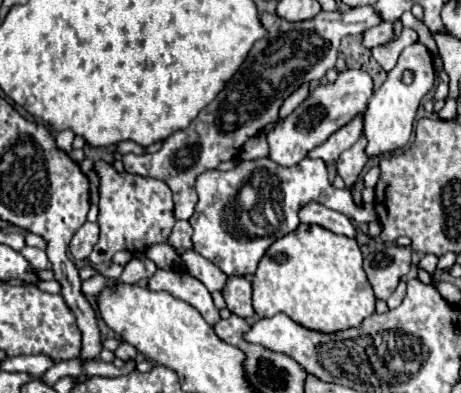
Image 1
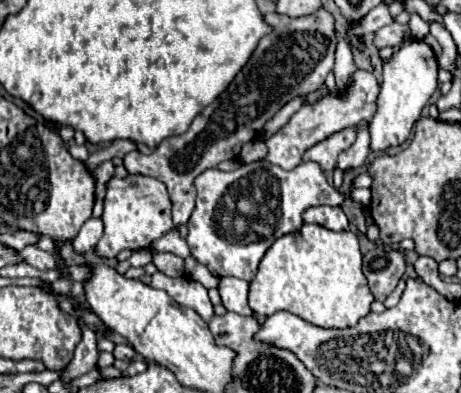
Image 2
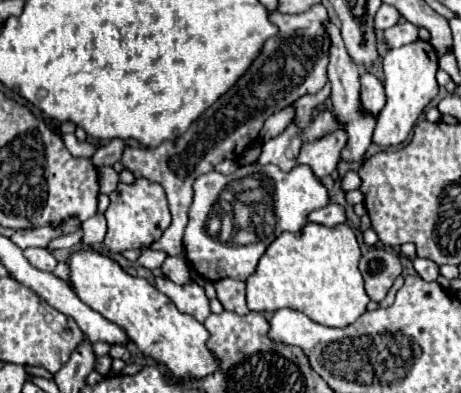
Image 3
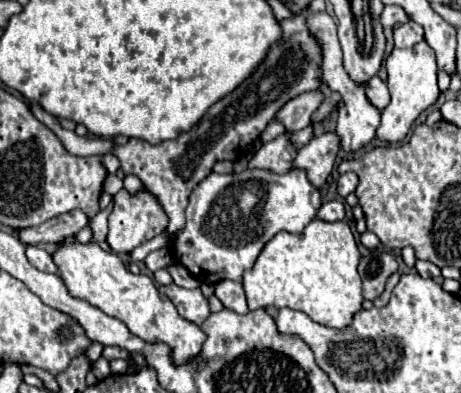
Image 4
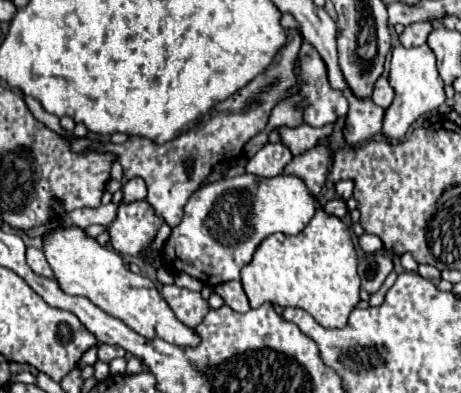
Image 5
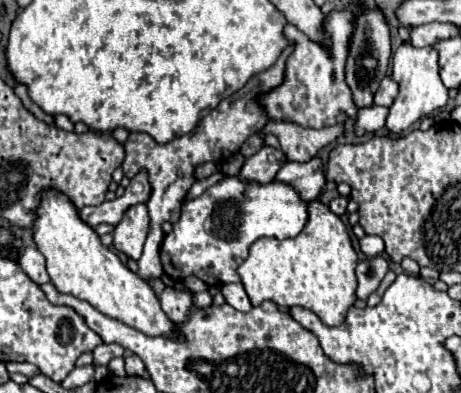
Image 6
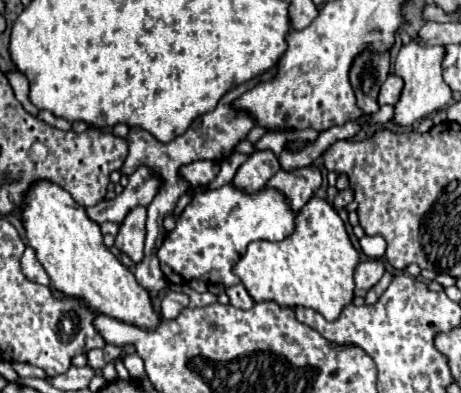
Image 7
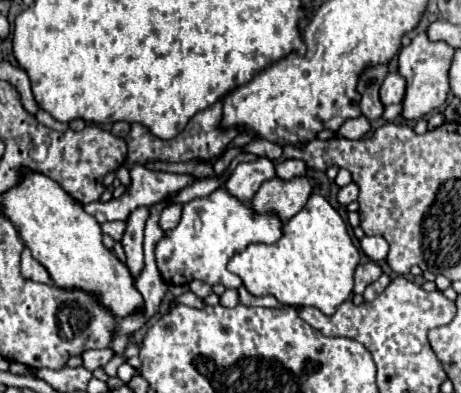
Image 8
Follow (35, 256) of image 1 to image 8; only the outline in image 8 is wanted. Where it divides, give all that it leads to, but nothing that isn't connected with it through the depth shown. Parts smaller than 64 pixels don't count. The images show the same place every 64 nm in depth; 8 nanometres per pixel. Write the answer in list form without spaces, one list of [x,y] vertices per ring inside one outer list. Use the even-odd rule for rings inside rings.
[[[24,248],[24,252],[22,252],[22,276],[28,280],[34,280],[34,282],[42,282],[42,284],[52,282],[48,270],[38,260],[32,258],[28,248]]]

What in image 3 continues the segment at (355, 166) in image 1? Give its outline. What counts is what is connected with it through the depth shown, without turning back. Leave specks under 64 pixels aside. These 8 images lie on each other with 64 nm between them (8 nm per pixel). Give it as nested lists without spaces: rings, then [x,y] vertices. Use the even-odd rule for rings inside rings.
[[[326,20],[322,26],[330,36],[330,62],[328,62],[328,82],[332,86],[330,100],[334,104],[336,118],[342,124],[342,130],[348,134],[348,142],[342,150],[342,160],[360,162],[364,158],[364,152],[372,144],[376,116],[368,114],[360,102],[360,72],[356,72],[356,64],[352,64],[352,60],[348,60],[348,52],[344,52],[344,42],[340,40],[340,28],[334,26],[330,20]]]

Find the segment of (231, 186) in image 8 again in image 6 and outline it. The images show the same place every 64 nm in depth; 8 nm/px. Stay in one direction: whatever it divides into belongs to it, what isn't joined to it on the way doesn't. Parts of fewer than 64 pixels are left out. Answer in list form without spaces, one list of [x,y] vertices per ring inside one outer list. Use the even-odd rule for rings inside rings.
[[[262,146],[254,156],[250,156],[242,170],[238,172],[238,178],[244,182],[258,182],[268,184],[274,180],[276,172],[286,164],[286,156],[280,150],[274,150],[270,146]]]

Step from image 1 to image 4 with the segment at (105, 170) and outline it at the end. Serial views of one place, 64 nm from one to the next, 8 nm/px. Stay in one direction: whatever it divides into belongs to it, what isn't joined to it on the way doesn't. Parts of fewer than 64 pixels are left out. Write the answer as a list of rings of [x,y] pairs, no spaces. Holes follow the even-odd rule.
[[[124,188],[114,196],[114,208],[108,216],[108,244],[114,252],[132,252],[136,246],[144,244],[146,240],[154,238],[156,234],[166,230],[166,216],[164,210],[160,208],[160,204],[156,204],[156,198],[144,190],[140,192],[140,196],[128,196],[128,192],[124,192]]]

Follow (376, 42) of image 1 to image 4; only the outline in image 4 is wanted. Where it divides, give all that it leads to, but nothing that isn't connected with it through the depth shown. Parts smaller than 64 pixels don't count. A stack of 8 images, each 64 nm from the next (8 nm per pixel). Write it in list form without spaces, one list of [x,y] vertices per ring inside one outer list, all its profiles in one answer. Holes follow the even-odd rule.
[[[408,22],[408,24],[402,24],[400,28],[394,30],[394,42],[396,42],[396,48],[410,48],[418,42],[424,40],[424,28],[416,22]]]

